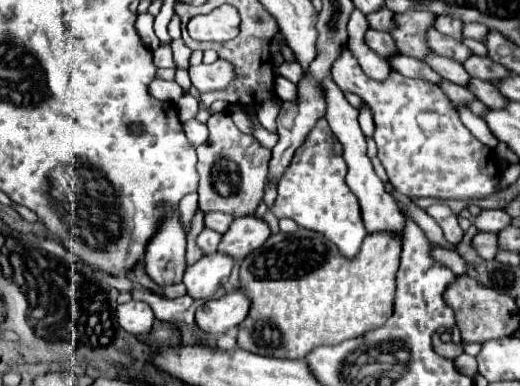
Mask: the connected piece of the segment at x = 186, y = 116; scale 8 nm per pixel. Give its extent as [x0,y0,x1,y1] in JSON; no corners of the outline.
[176,94,199,123]

